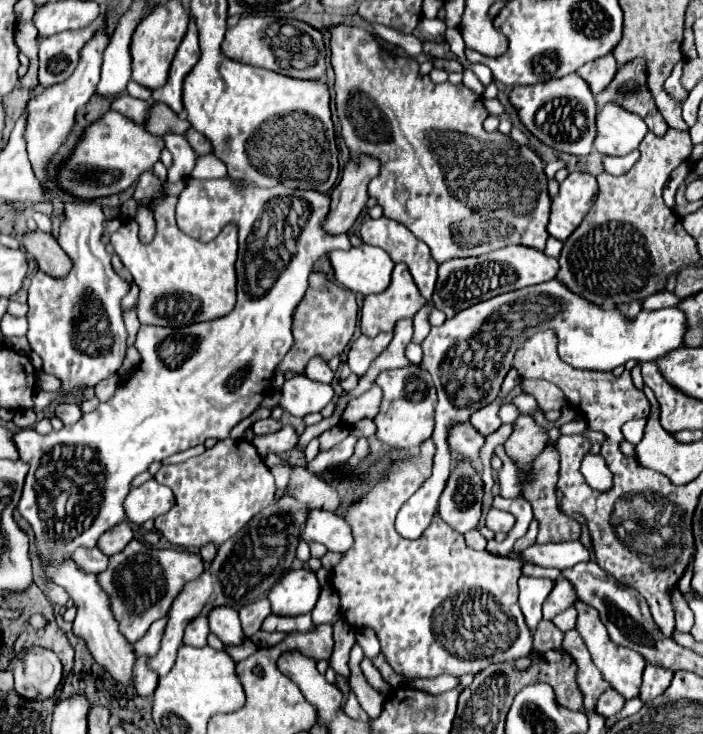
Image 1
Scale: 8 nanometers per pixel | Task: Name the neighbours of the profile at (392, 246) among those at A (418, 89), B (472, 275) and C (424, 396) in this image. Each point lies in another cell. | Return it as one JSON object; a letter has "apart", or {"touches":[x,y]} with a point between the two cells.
{"A":{"touches":[414,235]},"B":{"touches":[435,282]},"C":"apart"}

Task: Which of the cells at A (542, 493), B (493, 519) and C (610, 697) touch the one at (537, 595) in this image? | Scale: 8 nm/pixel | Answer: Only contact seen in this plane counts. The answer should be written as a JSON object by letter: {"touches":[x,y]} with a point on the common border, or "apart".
{"A":"apart","B":"apart","C":"apart"}

